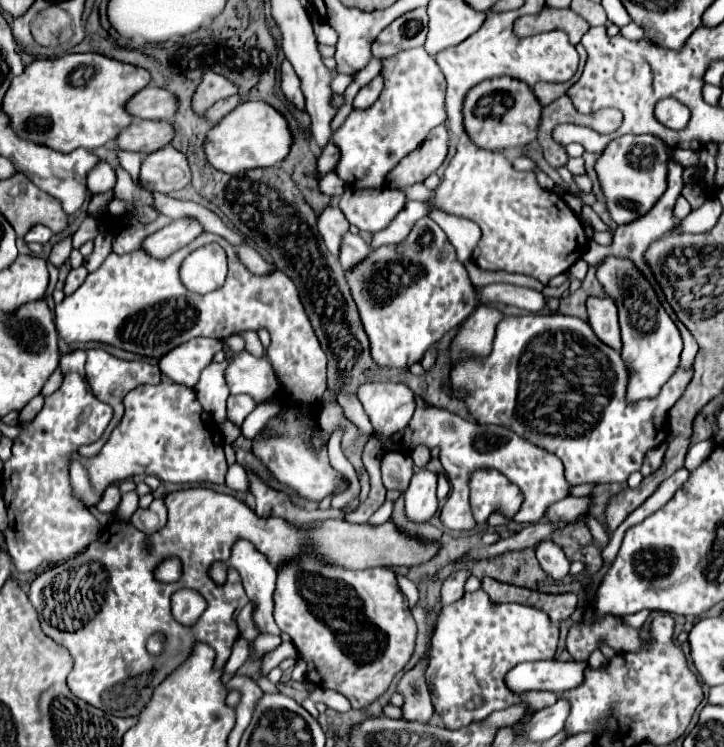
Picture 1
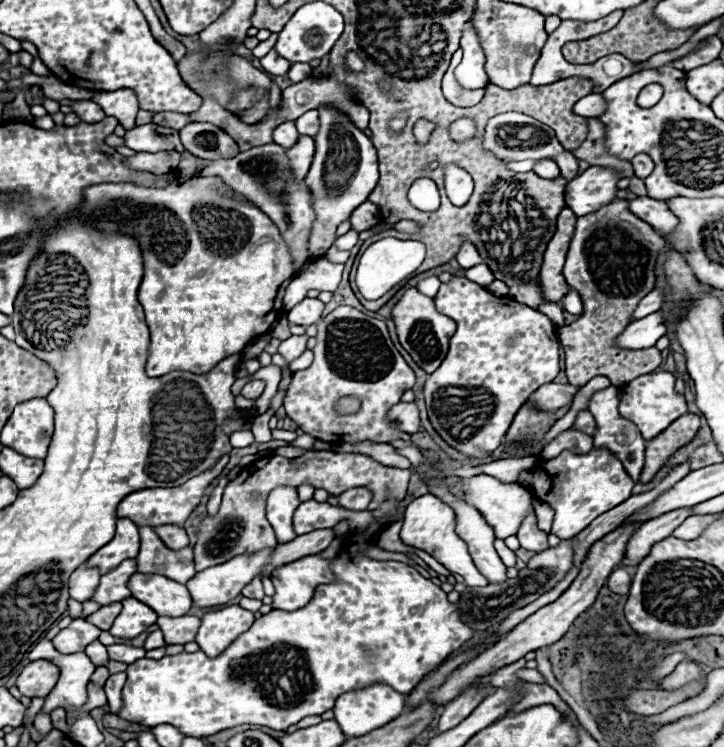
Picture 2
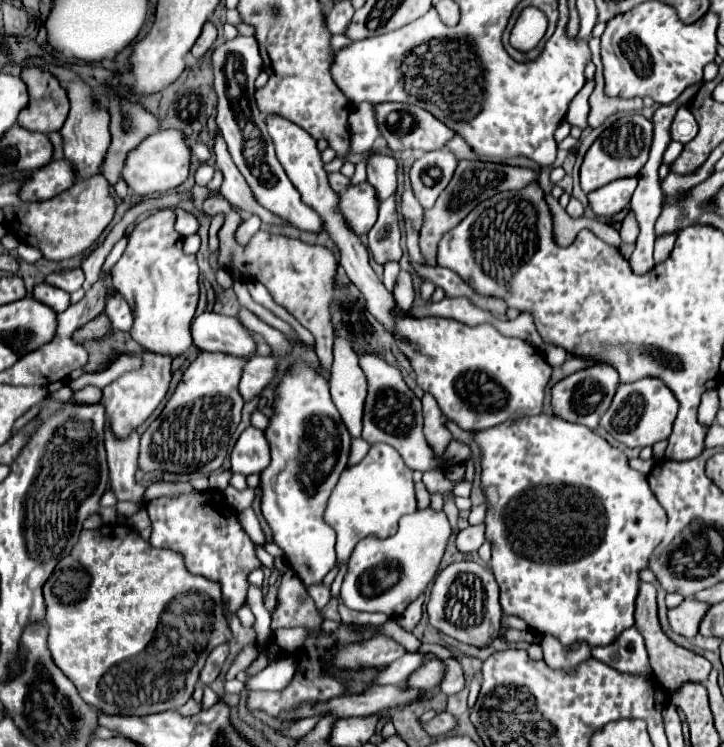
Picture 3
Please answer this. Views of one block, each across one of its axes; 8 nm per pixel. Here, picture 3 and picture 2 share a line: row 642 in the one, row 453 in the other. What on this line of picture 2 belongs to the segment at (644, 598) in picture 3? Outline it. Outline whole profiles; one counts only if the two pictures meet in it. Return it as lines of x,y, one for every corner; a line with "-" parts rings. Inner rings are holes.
684,414
682,418
674,420
662,434
658,434
658,438
650,440
646,444
646,462
642,468
640,482
648,484
674,452
694,440
698,430
700,418
696,414

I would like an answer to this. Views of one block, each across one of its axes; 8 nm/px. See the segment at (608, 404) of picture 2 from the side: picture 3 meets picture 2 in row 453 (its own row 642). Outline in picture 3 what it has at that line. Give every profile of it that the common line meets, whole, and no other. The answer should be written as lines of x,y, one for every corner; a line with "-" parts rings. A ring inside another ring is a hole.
636,626
626,628
612,644
592,648
592,656
598,658
600,662
606,662
608,666
612,664
620,672
628,672
628,674
648,674
650,672
644,638
636,630

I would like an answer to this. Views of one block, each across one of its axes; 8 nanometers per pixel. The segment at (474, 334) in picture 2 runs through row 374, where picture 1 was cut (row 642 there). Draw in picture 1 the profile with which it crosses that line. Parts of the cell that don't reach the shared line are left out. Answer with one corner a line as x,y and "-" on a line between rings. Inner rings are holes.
482,590
466,592
460,600
444,606
438,614
434,634
430,636
430,660
426,668
426,684
432,686
432,706
442,716
444,726
450,730
468,726
506,706
526,702
528,712
524,720
554,704
554,692
510,694
502,678
510,666
528,660
554,658
558,644
558,628
548,622
542,610
522,604
492,604

